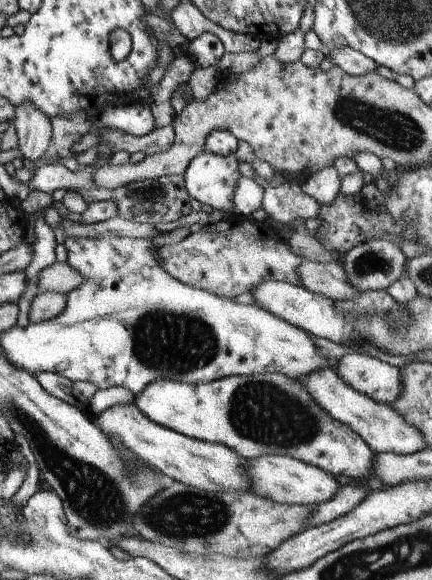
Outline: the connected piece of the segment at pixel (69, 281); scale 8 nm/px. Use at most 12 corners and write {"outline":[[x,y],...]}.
{"outline":[[67,263],[44,267],[38,292],[69,293],[81,276]]}

